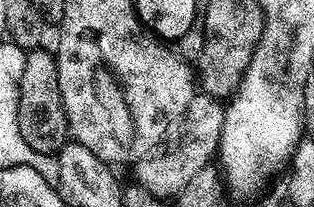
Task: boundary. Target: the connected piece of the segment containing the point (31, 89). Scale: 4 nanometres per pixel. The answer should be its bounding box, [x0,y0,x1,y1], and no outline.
[17,49,69,156]

